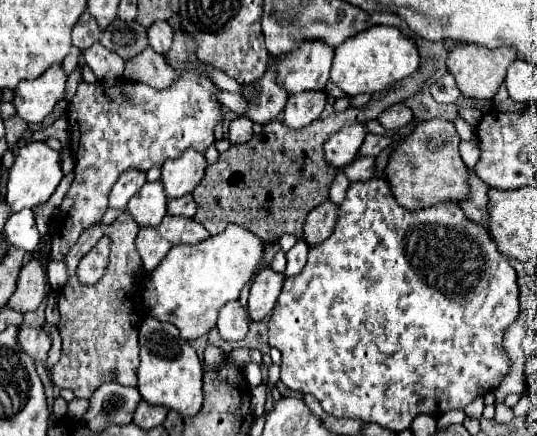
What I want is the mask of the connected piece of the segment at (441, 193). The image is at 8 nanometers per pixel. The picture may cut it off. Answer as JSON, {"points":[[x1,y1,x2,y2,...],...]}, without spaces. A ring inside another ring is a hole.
{"points":[[443,118,421,122,415,132,393,150,385,176,397,202,407,210,421,210,441,202,459,204,469,198,469,168,459,154,459,134,453,122]]}

